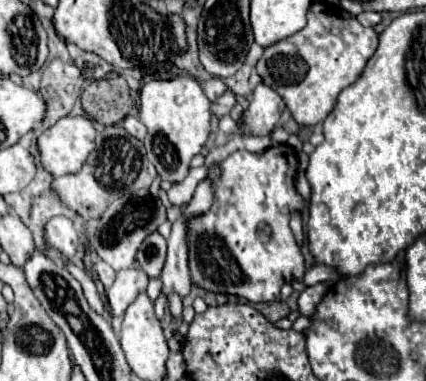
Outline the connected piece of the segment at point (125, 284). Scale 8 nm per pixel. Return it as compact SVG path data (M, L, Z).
M124 269L116 273L116 279L112 287L106 289L106 301L112 315L124 315L126 307L136 299L140 291L144 291L148 285L146 275L138 269Z

